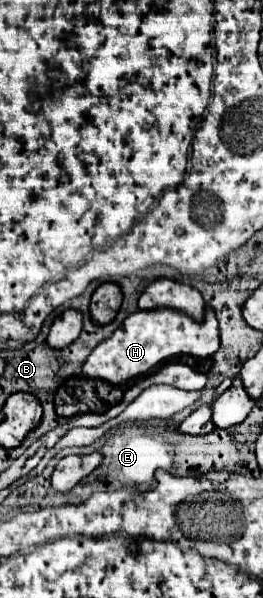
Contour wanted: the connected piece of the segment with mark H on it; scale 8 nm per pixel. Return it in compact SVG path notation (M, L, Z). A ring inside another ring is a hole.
M206 307L204 321L198 323L184 313L174 309L150 309L136 311L128 319L124 319L124 329L114 331L112 337L102 341L90 353L90 359L82 365L82 375L86 379L104 379L108 383L120 385L132 377L148 373L160 361L170 359L174 355L194 355L194 357L210 357L220 347L220 331L218 319L212 307Z

